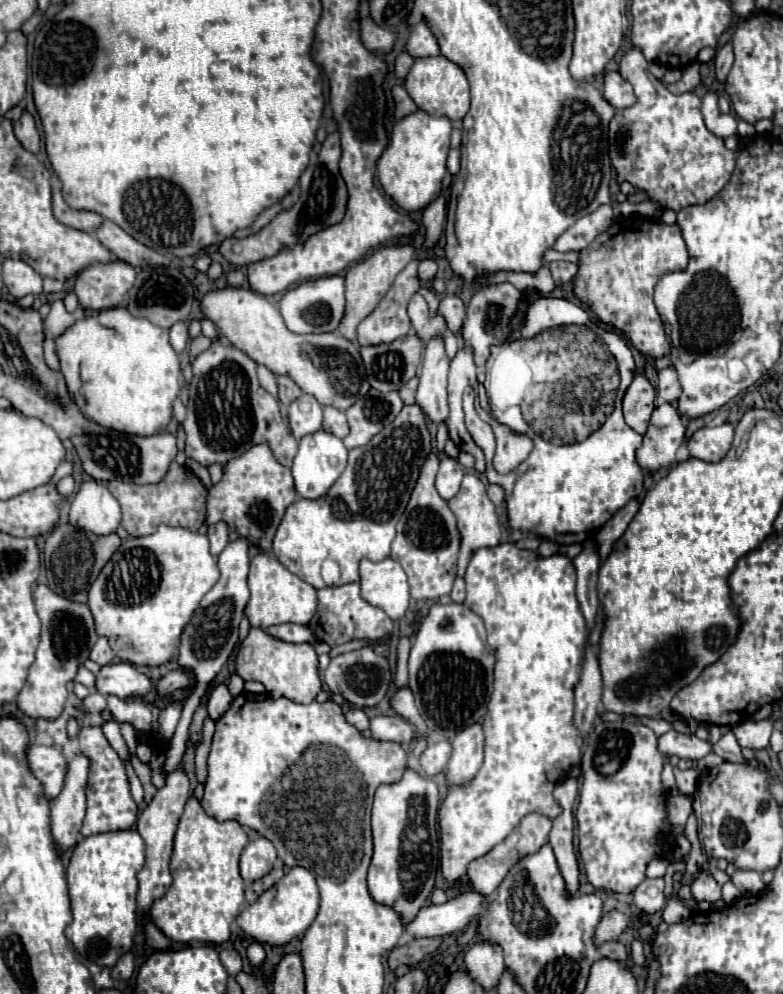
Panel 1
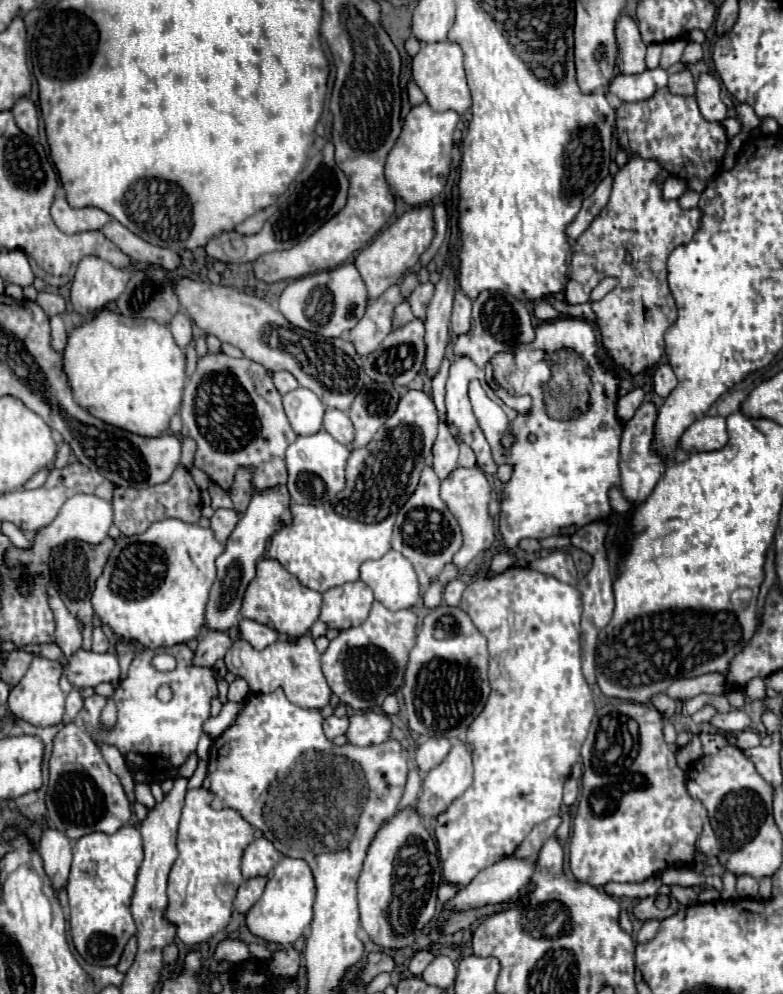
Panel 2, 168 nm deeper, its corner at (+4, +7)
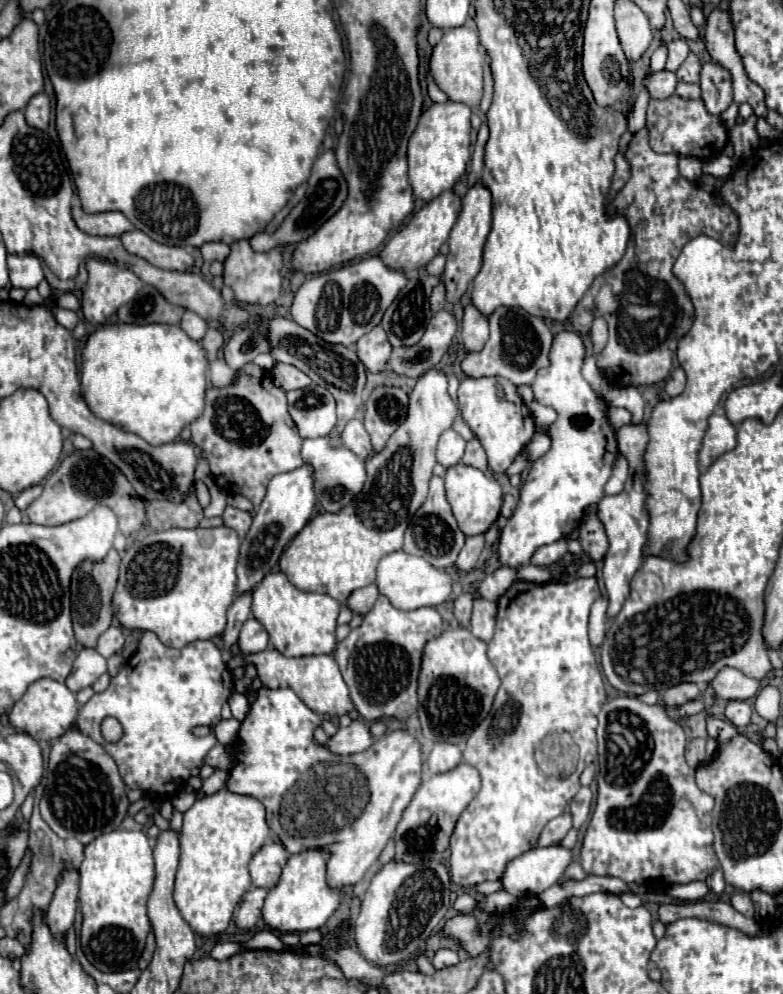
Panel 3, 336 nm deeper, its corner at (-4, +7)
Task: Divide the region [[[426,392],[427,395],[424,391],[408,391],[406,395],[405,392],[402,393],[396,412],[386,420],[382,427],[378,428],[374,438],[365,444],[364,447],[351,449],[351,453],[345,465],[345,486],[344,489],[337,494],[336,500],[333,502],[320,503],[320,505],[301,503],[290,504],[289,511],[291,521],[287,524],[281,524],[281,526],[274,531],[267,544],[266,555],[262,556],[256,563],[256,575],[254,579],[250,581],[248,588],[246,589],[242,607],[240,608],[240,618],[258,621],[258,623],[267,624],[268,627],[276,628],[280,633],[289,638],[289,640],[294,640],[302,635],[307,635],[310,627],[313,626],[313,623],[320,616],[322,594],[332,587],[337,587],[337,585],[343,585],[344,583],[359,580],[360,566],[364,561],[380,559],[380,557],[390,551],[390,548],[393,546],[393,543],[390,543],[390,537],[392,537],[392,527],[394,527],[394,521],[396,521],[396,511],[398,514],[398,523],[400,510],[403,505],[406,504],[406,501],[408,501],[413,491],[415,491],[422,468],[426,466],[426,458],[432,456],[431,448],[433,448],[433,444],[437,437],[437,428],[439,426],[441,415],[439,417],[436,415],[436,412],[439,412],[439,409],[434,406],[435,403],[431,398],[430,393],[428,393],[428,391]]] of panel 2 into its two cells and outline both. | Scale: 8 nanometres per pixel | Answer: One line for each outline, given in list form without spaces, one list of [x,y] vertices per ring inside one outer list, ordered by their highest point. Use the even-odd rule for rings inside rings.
[[[408,391],[406,395],[405,392],[402,393],[396,412],[394,412],[392,416],[386,420],[382,427],[378,428],[374,438],[365,444],[364,447],[351,449],[351,453],[345,465],[345,486],[344,489],[337,494],[336,500],[333,502],[320,503],[320,505],[301,503],[290,504],[289,511],[291,521],[287,524],[281,524],[281,526],[274,531],[267,544],[266,555],[280,562],[284,569],[297,577],[300,580],[300,583],[303,583],[305,587],[309,587],[310,589],[314,589],[314,591],[318,591],[318,593],[323,594],[325,591],[328,591],[328,589],[337,587],[337,585],[357,581],[359,580],[360,566],[364,563],[364,561],[380,559],[380,557],[384,556],[388,553],[388,551],[390,551],[390,548],[392,548],[393,543],[390,543],[390,537],[392,537],[392,527],[394,527],[394,521],[396,521],[396,511],[398,514],[398,523],[401,508],[404,504],[406,504],[406,501],[408,501],[410,495],[412,495],[418,485],[422,468],[426,466],[426,458],[432,456],[431,448],[433,448],[433,444],[435,443],[437,428],[441,419],[441,415],[439,417],[436,415],[436,412],[439,412],[439,409],[434,406],[435,403],[431,398],[430,393],[428,393],[428,391],[426,392],[427,395],[424,391]]]
[[[264,555],[256,563],[256,575],[246,589],[240,618],[267,624],[289,640],[294,640],[309,633],[310,627],[320,616],[321,605],[322,594],[305,587],[297,577],[286,571],[280,562]]]

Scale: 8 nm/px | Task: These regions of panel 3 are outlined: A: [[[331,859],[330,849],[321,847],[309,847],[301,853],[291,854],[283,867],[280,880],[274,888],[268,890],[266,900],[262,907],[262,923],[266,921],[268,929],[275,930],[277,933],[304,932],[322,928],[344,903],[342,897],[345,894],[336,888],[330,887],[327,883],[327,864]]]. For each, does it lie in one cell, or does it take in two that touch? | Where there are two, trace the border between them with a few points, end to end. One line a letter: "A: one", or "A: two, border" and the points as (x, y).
A: one

